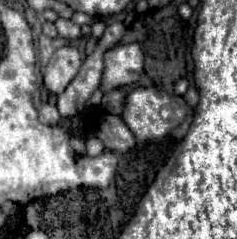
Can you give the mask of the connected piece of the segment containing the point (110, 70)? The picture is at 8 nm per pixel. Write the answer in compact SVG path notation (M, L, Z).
M137 43L115 45L105 51L105 71L101 91L135 83L143 73L143 51Z

